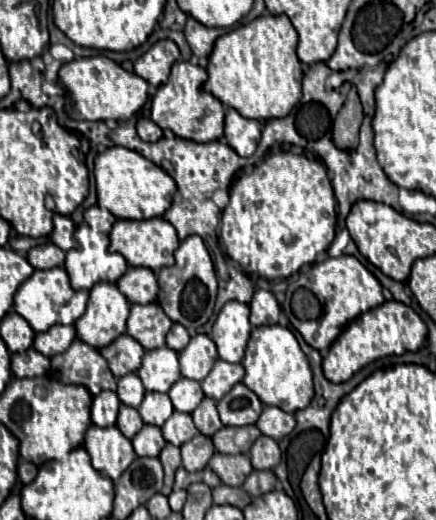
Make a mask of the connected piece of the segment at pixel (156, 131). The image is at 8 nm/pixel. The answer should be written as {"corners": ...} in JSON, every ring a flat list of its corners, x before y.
{"corners":[[140,118,138,124,136,124,136,130,138,130,138,136,144,140,144,142,158,142,162,138,162,128,156,126,152,120,148,118]]}

